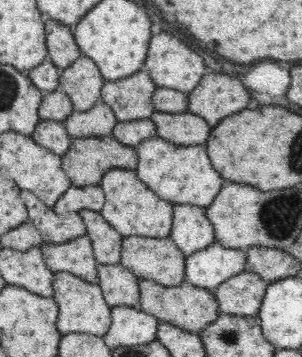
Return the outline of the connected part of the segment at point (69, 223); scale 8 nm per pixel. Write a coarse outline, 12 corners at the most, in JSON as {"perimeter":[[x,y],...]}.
{"perimeter":[[21,190],[27,221],[58,245],[86,234],[79,212],[57,214],[34,192]]}

